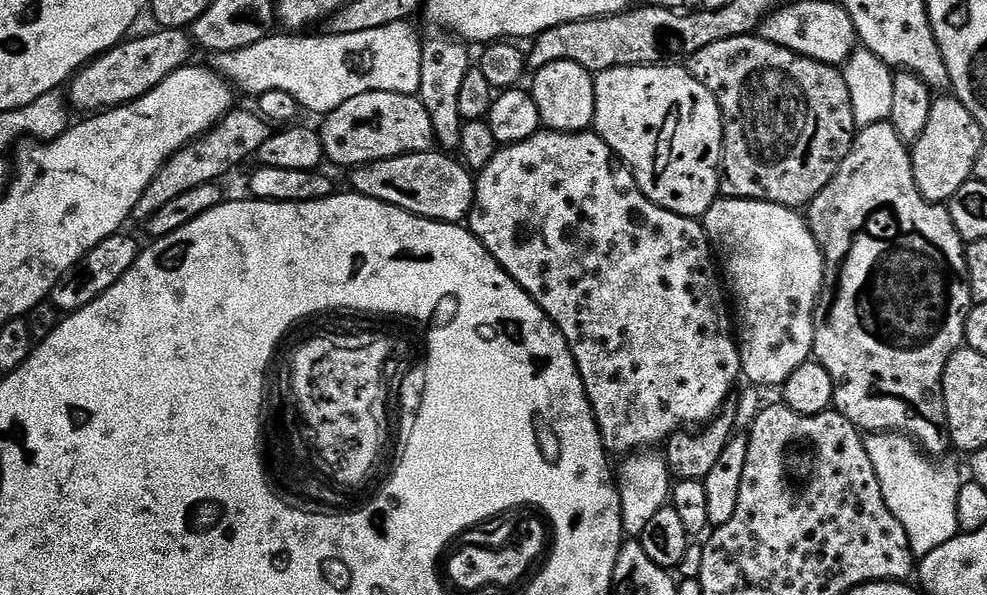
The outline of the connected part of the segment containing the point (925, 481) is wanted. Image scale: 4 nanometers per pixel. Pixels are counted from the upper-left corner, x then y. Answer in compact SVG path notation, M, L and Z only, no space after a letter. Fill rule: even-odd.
M871 433L864 439L864 449L873 463L887 508L903 527L908 524L904 516L912 520L914 512L924 512L940 500L954 500L954 505L958 506L958 498L964 490L959 472L954 468L948 473L940 468L935 469L911 437L903 433Z

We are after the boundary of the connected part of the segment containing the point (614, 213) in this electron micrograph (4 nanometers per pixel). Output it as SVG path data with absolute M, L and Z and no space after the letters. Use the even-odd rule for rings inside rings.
M541 130L526 138L526 142L503 145L494 154L490 166L483 168L475 177L475 181L476 203L470 217L470 231L482 242L485 250L529 292L536 305L554 321L556 329L567 338L584 383L584 392L588 395L588 403L592 406L592 415L596 417L600 436L604 440L605 449L612 454L615 452L632 454L637 450L651 449L651 444L663 445L669 436L675 436L689 426L707 425L719 413L725 400L729 399L731 392L728 391L735 386L736 379L741 379L742 371L730 304L726 299L726 292L722 287L717 265L714 263L714 249L703 223L690 216L667 212L662 206L646 199L642 190L636 185L631 170L617 161L608 143L594 130L586 132Z

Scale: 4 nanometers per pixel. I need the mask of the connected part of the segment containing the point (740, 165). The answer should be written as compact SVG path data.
M758 34L739 36L738 38L726 38L722 42L714 42L710 46L702 46L693 56L687 57L686 67L688 73L698 82L705 84L714 94L714 98L720 103L720 109L724 115L724 155L720 158L720 196L734 199L761 200L766 203L776 203L787 208L803 209L811 204L812 199L829 184L838 174L846 154L850 154L852 142L856 139L858 125L854 118L854 110L850 102L850 90L846 86L846 78L839 67L823 64L817 60L811 60L805 56L799 56L785 48L774 46L774 42L766 42Z

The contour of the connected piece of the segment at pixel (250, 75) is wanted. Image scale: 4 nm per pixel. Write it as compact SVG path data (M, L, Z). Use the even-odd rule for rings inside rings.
M408 22L378 26L378 30L362 30L358 34L323 34L324 36L308 36L312 34L269 34L262 42L254 42L254 46L246 46L233 52L218 52L211 57L210 64L219 72L233 89L249 92L252 98L259 98L270 90L283 90L300 103L301 109L317 112L320 118L329 112L338 110L342 102L350 102L350 98L358 98L358 94L371 92L393 92L414 96L419 93L422 82L422 36L412 29Z

